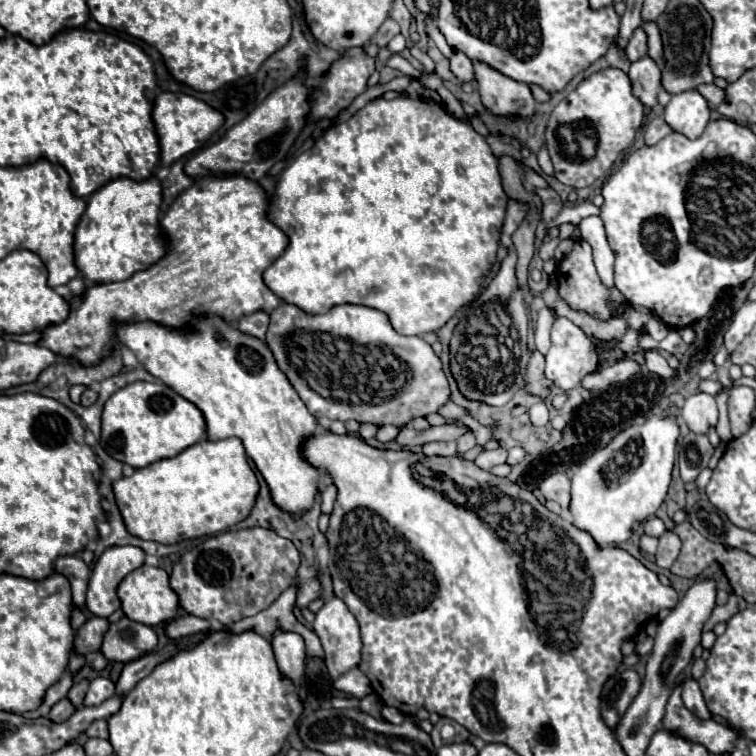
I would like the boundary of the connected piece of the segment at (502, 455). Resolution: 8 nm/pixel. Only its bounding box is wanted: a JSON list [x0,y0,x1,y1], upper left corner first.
[475,447,507,471]

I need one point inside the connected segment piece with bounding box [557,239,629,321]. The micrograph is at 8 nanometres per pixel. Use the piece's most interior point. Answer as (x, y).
(578, 283)

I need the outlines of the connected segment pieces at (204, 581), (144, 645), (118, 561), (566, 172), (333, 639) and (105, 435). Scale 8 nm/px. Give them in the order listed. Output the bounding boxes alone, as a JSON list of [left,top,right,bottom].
[[171,527,301,625],[101,617,157,663],[87,545,145,617],[545,67,643,187],[313,597,361,679],[101,381,207,469]]

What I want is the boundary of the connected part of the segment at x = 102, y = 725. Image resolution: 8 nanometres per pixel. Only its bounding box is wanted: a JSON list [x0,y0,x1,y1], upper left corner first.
[85,721,109,739]

